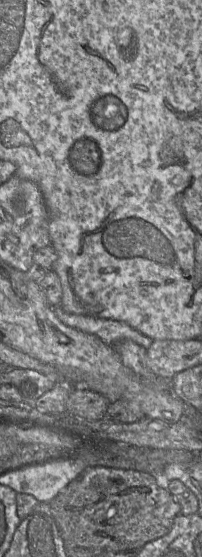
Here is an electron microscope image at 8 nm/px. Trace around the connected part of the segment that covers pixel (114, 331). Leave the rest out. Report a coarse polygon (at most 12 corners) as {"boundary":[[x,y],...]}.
{"boundary":[[54,311],[63,324],[108,345],[128,339],[148,349],[151,338],[123,321]]}

